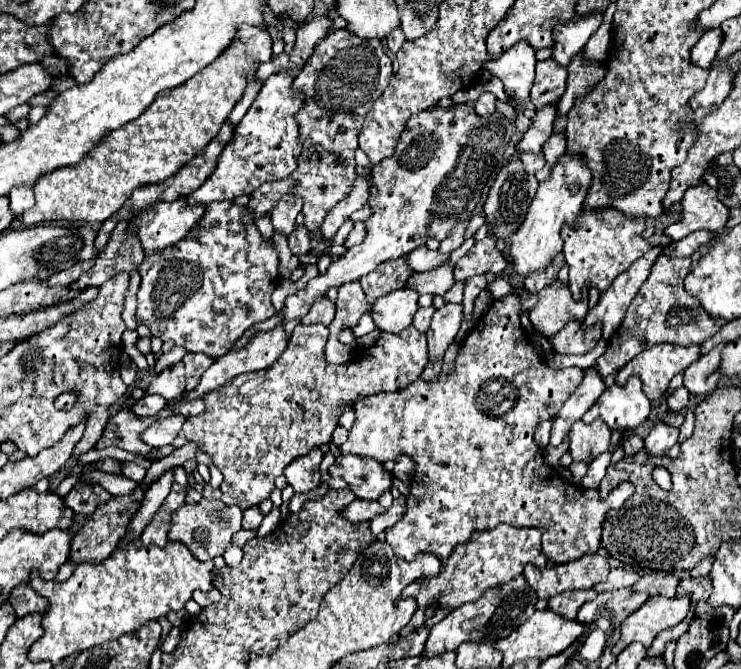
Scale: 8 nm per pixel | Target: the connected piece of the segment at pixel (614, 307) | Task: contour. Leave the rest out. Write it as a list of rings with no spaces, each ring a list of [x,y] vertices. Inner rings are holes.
[[[653,247],[641,259],[637,259],[627,271],[623,271],[619,279],[615,279],[611,287],[601,293],[599,303],[593,309],[589,309],[587,317],[583,319],[583,329],[589,329],[595,323],[601,323],[603,339],[611,339],[611,335],[619,329],[619,323],[623,321],[623,315],[629,303],[633,301],[639,287],[647,279],[659,253],[661,253],[661,247]]]

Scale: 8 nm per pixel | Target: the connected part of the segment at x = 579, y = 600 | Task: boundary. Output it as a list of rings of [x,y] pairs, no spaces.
[[[587,589],[587,591],[567,591],[563,595],[555,595],[549,599],[549,607],[551,611],[555,611],[559,617],[563,619],[575,619],[577,611],[583,603],[591,601],[597,597],[595,589]]]

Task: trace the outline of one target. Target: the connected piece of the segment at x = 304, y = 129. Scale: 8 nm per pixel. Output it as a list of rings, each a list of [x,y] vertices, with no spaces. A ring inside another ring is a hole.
[[[335,29],[327,39],[321,39],[315,45],[311,59],[293,83],[295,91],[303,95],[303,107],[295,115],[295,119],[299,119],[299,137],[303,145],[297,171],[285,181],[269,183],[251,193],[245,209],[253,213],[255,221],[269,215],[285,195],[299,195],[303,197],[307,231],[313,233],[321,227],[327,211],[351,193],[357,179],[357,135],[369,107],[375,103],[371,95],[381,95],[389,85],[391,75],[391,59],[379,39],[359,39],[349,29]]]

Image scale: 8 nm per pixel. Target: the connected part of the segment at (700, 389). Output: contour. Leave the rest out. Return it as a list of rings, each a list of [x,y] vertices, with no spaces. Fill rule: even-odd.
[[[723,345],[713,347],[709,353],[701,355],[699,361],[695,361],[685,373],[685,387],[691,395],[709,395],[717,389],[719,379],[719,361],[721,361],[721,349]]]

